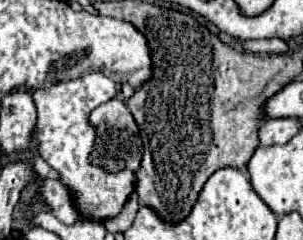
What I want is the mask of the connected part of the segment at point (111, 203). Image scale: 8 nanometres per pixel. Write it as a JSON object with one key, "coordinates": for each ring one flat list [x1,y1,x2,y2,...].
{"coordinates":[[91,72,81,78,57,82,49,88,39,88,33,92,37,106,37,126,33,130,33,140,37,144,37,150,43,160,59,172,61,184,69,188,71,198,77,200,73,204,79,216,91,222,115,218,127,204,129,196,135,192,137,184,135,172,127,168,119,172,107,172,105,168,89,162,97,140,97,128,93,128,93,124,89,122,89,114,113,96,117,96,117,86,101,72]]}

